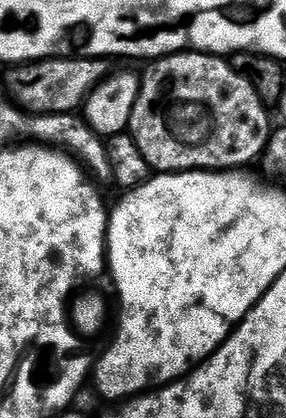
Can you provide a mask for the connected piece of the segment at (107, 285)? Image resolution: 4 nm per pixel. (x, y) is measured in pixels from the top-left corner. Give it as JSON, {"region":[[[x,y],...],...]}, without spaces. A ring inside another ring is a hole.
{"region":[[[104,245],[100,250],[100,268],[94,272],[84,272],[84,276],[76,276],[76,284],[72,284],[72,288],[68,288],[68,292],[64,292],[64,300],[60,300],[60,304],[64,304],[64,326],[68,328],[70,336],[76,336],[76,344],[72,344],[72,348],[68,348],[68,353],[51,354],[48,348],[45,349],[44,359],[40,360],[40,364],[32,364],[32,368],[36,368],[36,376],[28,376],[28,380],[36,380],[36,384],[46,384],[46,378],[58,378],[58,372],[62,370],[70,370],[70,366],[86,366],[86,371],[91,375],[95,369],[95,364],[100,357],[112,351],[118,339],[120,339],[120,328],[122,327],[122,302],[118,298],[110,299],[109,296],[113,291],[112,273],[108,271],[108,260],[110,258],[110,248]],[[84,296],[98,296],[102,302],[102,320],[100,326],[94,332],[84,332],[78,328],[76,324],[76,304],[80,298]]]}

